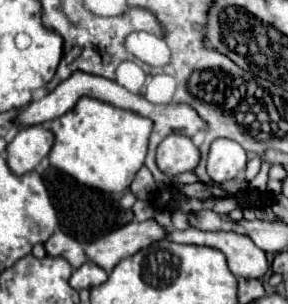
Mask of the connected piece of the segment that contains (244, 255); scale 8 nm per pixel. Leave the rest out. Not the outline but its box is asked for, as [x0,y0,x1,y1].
[169,229,267,279]

